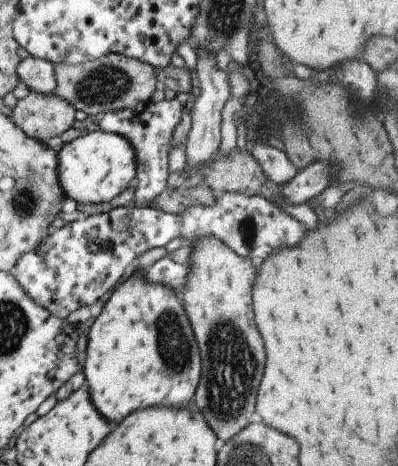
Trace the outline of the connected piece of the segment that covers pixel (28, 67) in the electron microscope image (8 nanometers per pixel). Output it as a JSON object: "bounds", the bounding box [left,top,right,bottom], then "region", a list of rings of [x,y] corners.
{"bounds":[16,56,55,94],"region":[[[28,56],[16,64],[17,78],[30,92],[52,94],[55,86],[53,63]]]}

